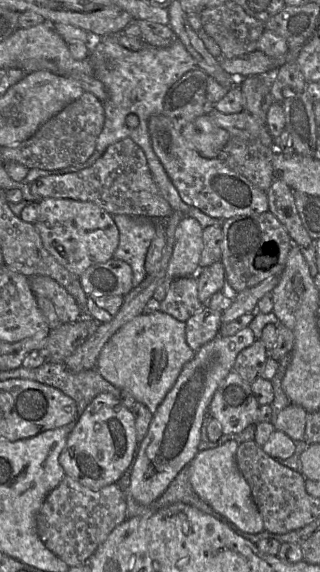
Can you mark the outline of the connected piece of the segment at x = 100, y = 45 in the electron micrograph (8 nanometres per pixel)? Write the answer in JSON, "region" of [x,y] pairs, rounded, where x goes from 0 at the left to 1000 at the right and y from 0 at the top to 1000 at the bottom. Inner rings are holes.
{"region":[[[291,58],[275,59],[278,107],[294,121],[294,135],[331,152],[338,171],[319,180],[325,217],[303,241],[300,260],[288,273],[259,285],[259,294],[284,290],[344,253],[384,243],[409,243],[447,264],[478,316],[506,344],[528,355],[541,369],[559,369],[584,378],[594,360],[569,351],[550,327],[475,260],[463,212],[475,203],[506,199],[525,157],[575,129],[616,117],[613,105],[553,66],[516,84],[453,79],[434,89],[409,89],[378,80],[359,61],[316,65]],[[403,199],[416,199],[434,208],[431,219],[419,224],[400,222],[391,215]]]}

